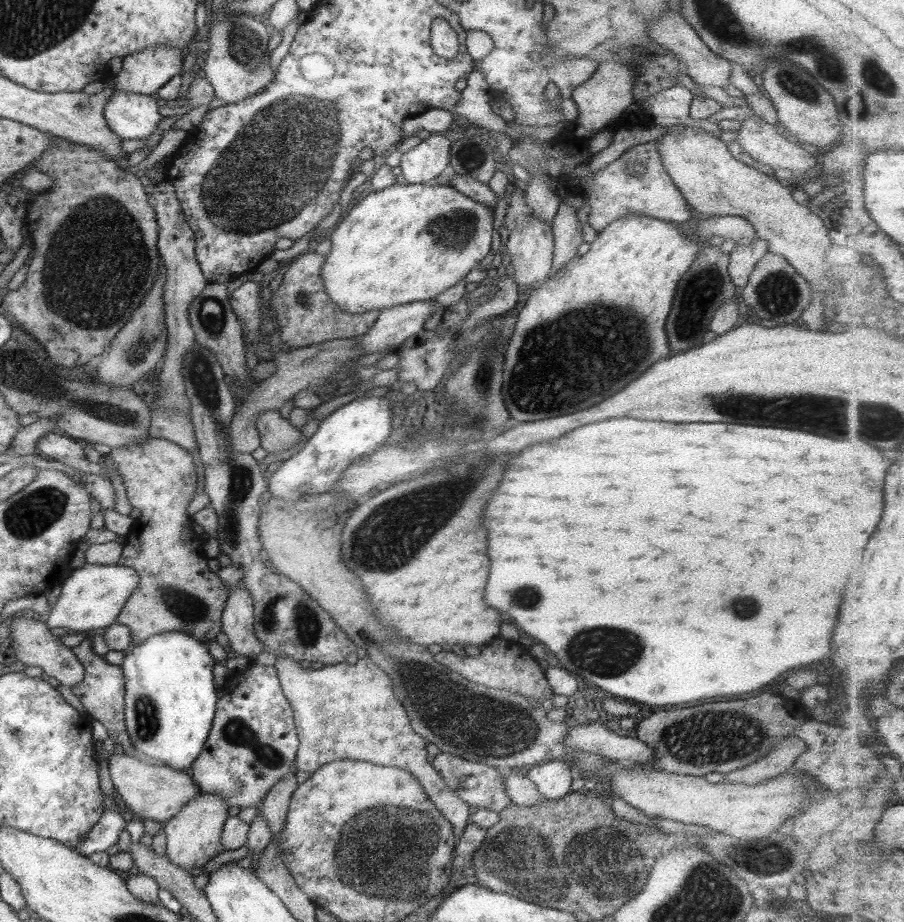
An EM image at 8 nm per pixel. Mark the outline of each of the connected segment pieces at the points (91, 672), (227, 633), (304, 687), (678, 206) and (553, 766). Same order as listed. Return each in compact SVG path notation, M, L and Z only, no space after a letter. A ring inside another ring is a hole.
M84 638L76 646L71 646L70 649L84 668L83 680L70 689L77 696L83 708L85 708L85 715L91 720L96 720L101 723L106 728L107 736L113 740L116 749L121 754L131 756L138 761L149 762L142 753L133 749L128 734L126 733L124 724L124 682L121 672L122 668L106 661L103 656L97 655L91 649L91 639L89 638Z
M235 583L228 591L228 597L221 615L221 641L231 646L232 652L246 656L253 663L254 656L262 651L262 644L255 636L250 592L244 584Z
M277 655L274 663L281 693L293 712L298 737L294 758L296 770L311 772L335 760L355 760L406 770L417 779L428 800L452 828L465 829L472 809L444 783L427 762L426 744L410 726L409 718L393 695L391 679L367 656L354 665L325 665L321 671L287 655Z
M656 140L629 147L617 160L595 173L588 187L590 189L583 194L583 198L590 207L586 224L597 234L607 225L627 216L657 218L672 224L685 222L695 215L662 167L657 149ZM629 162L639 163L644 172L636 176L627 173L625 166Z
M566 761L537 763L528 770L526 777L536 786L545 801L560 799L570 792L570 766Z

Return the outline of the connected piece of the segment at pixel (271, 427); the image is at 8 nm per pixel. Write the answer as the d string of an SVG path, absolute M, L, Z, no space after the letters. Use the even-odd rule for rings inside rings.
M275 409L262 412L256 420L255 428L258 430L260 446L267 456L285 452L301 440L300 429L293 427Z

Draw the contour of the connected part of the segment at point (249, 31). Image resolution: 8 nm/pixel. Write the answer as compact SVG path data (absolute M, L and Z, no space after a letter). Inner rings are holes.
M220 8L216 16L210 24L207 58L200 72L212 86L215 97L228 105L254 95L272 79L270 55L267 53L270 30L266 30L262 23L249 15L224 15Z

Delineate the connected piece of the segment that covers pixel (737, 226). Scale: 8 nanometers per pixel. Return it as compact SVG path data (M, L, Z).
M714 215L705 219L700 217L697 224L693 224L693 230L697 236L710 238L710 236L721 236L723 240L730 240L734 247L745 246L756 240L756 234L744 218L739 216Z

